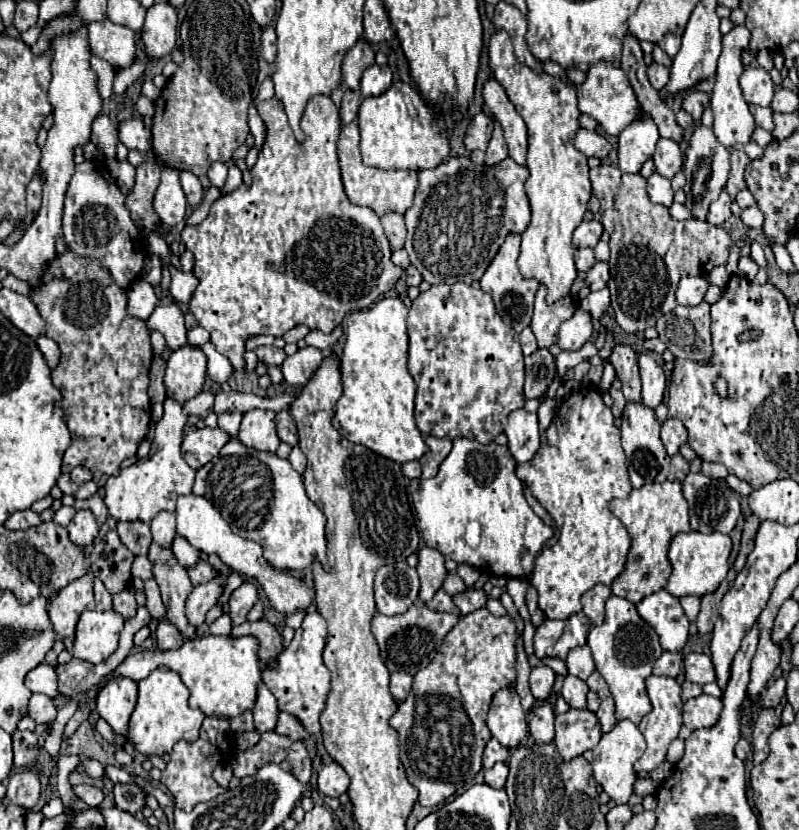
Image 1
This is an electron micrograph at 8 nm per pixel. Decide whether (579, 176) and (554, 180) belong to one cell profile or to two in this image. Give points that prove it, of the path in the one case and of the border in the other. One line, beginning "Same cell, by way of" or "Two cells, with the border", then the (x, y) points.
Same cell, by way of (578, 177)

